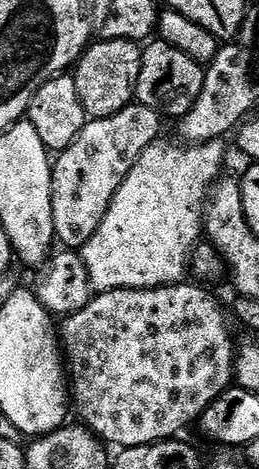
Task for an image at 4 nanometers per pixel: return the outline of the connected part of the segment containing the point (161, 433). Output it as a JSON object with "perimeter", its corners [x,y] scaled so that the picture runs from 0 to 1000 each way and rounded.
{"perimeter":[[[699,601],[687,606],[649,606],[637,614],[475,614],[471,618],[440,618],[436,623],[394,623],[371,629],[359,629],[328,657],[317,661],[301,661],[290,665],[282,674],[259,676],[243,684],[239,697],[228,701],[228,723],[239,727],[239,748],[243,757],[255,761],[255,785],[270,795],[270,853],[286,864],[286,878],[313,887],[320,910],[336,913],[344,921],[359,921],[363,928],[382,930],[390,940],[405,949],[429,951],[429,947],[463,947],[459,953],[467,957],[486,955],[529,955],[533,951],[548,951],[552,947],[602,947],[614,938],[656,938],[699,928],[695,919],[707,917],[722,904],[753,906],[776,883],[799,874],[799,870],[822,861],[865,834],[900,817],[903,810],[903,740],[896,742],[896,708],[880,701],[880,682],[884,676],[873,672],[865,676],[865,665],[849,659],[849,648],[830,640],[826,633],[815,631],[811,625],[799,623],[799,612],[776,610],[768,603],[737,601],[741,606],[726,606],[730,601]]]}

